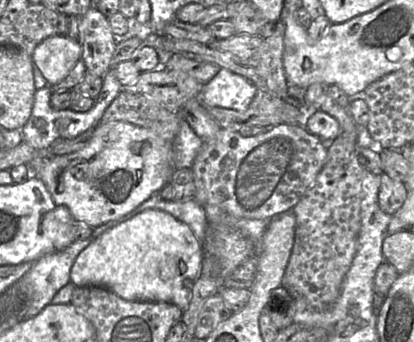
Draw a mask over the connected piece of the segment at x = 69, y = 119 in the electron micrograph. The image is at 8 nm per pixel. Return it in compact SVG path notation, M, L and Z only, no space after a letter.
M34 65L34 81L35 81L35 95L32 106L31 115L27 123L21 128L23 141L36 149L48 148L56 139L72 139L82 134L92 127L96 127L105 110L113 102L113 100L120 93L122 85L116 77L114 68L105 74L103 85L97 98L94 100L92 108L86 112L77 112L71 108L56 110L50 104L50 97L53 89L48 85L47 80L43 76L40 69Z

